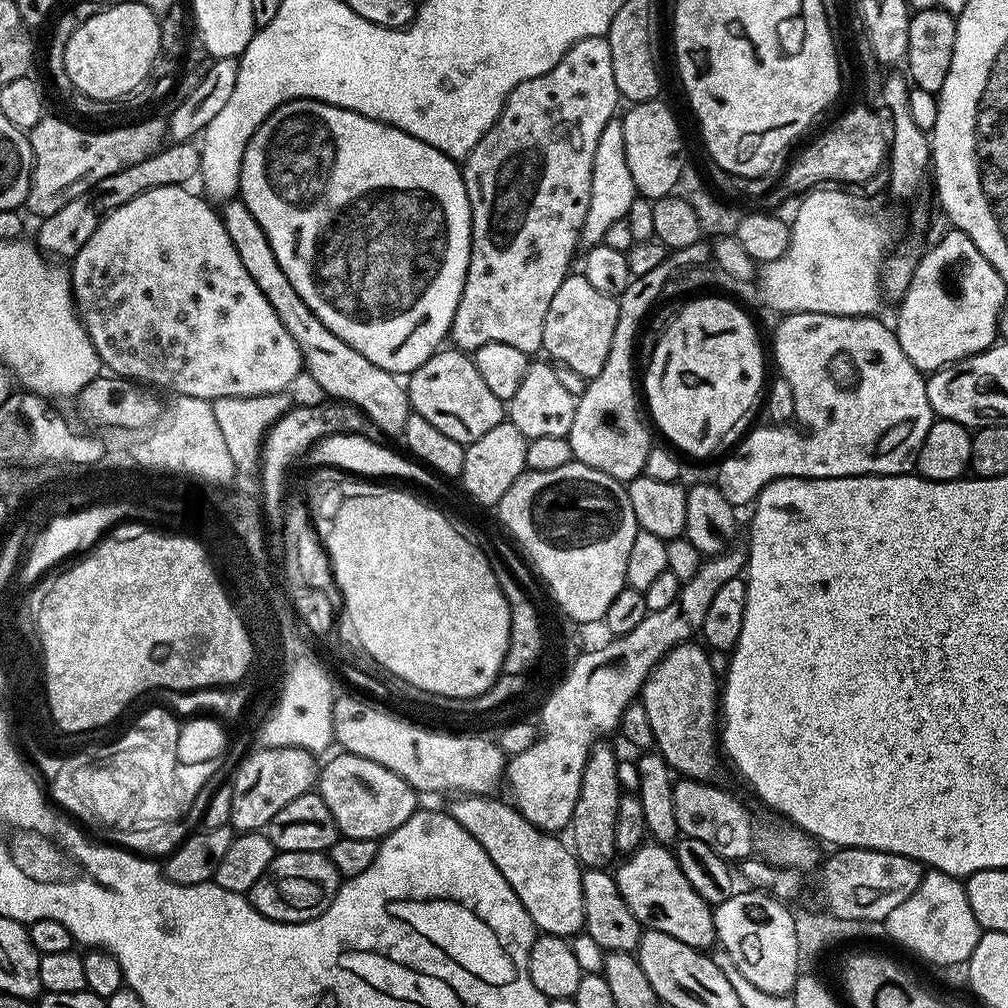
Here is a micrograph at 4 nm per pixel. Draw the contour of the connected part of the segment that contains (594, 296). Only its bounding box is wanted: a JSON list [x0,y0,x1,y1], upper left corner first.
[543,274,618,378]

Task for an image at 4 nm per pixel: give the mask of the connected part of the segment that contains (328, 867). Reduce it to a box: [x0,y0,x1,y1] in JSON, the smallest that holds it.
[247,852,342,924]

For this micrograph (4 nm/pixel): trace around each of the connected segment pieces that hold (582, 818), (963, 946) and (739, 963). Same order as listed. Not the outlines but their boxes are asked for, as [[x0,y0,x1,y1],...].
[[570,741,622,869],[882,870,982,966],[713,889,800,995]]

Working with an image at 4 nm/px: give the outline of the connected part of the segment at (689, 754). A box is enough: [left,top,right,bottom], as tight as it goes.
[642,643,722,782]

